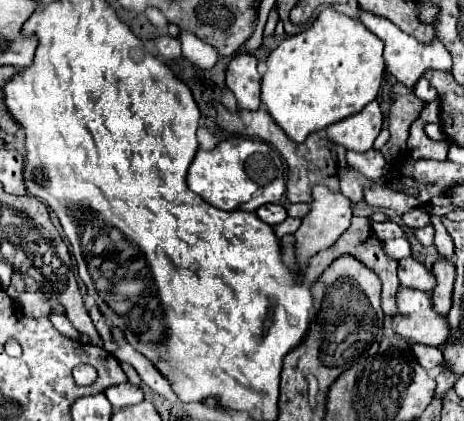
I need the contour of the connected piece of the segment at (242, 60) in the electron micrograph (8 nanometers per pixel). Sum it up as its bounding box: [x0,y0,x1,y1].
[227,53,261,111]

